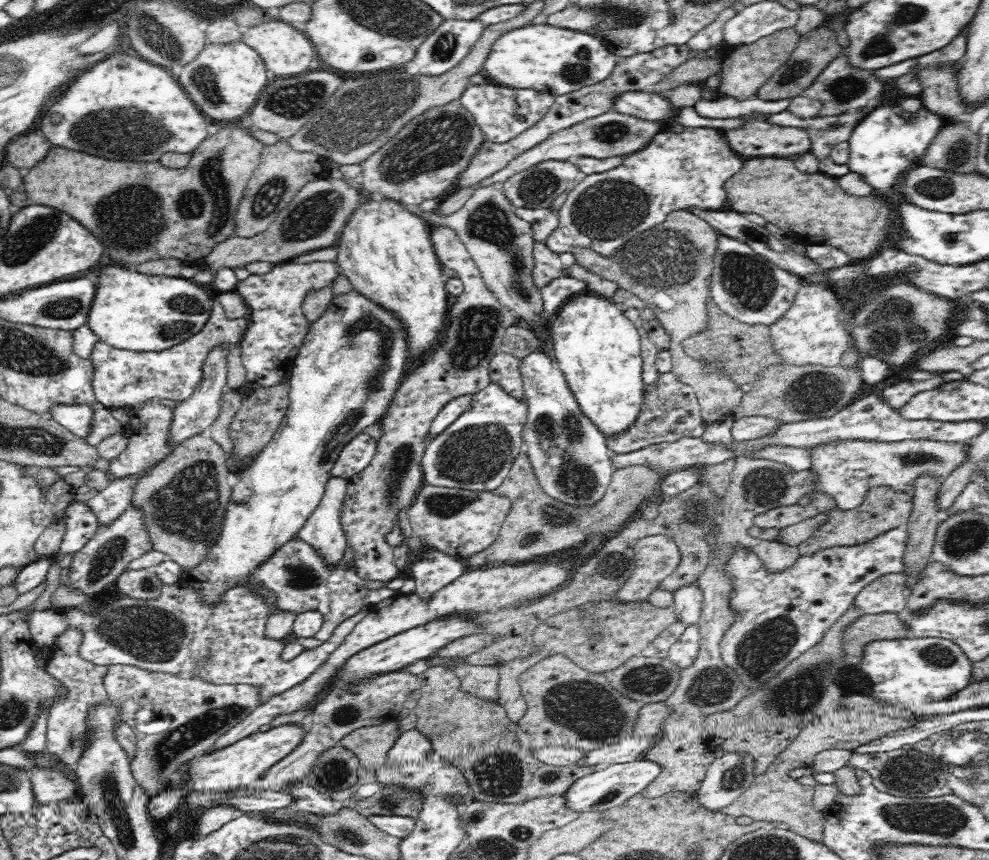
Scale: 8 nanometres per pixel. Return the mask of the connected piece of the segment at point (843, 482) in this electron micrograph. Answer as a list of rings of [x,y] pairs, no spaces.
[[[842,440],[806,450],[810,453],[811,471],[817,475],[821,492],[833,496],[838,508],[854,510],[864,502],[864,496],[870,488],[888,486],[896,491],[908,491],[912,497],[916,478],[928,475],[943,480],[967,460],[968,443],[936,440]]]

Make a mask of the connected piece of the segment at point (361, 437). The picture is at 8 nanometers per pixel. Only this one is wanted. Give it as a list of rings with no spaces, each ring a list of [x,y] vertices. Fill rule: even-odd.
[[[358,434],[340,452],[331,476],[349,479],[370,465],[377,452],[377,442],[366,434]]]

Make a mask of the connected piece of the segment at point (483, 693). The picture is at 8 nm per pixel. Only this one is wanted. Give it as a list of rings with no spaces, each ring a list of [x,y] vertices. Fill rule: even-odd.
[[[466,661],[450,668],[460,679],[461,689],[486,701],[498,703],[499,666],[471,666]]]

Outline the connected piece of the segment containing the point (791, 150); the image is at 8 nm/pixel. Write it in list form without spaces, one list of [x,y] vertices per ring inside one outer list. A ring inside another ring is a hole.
[[[750,114],[746,116],[746,124],[736,130],[726,130],[726,142],[744,158],[752,157],[788,157],[793,158],[802,153],[808,153],[811,148],[810,137],[806,129],[785,127],[767,121],[770,114]]]

